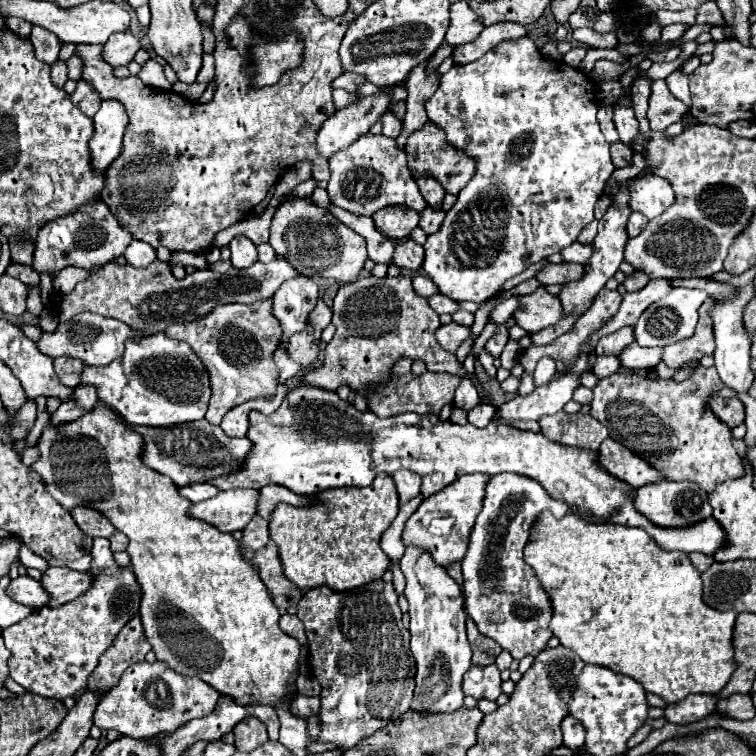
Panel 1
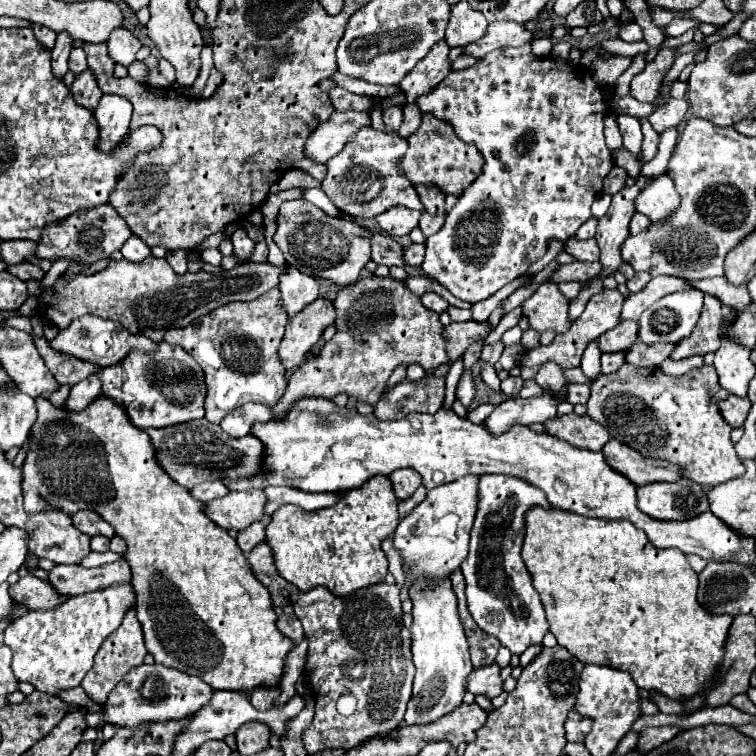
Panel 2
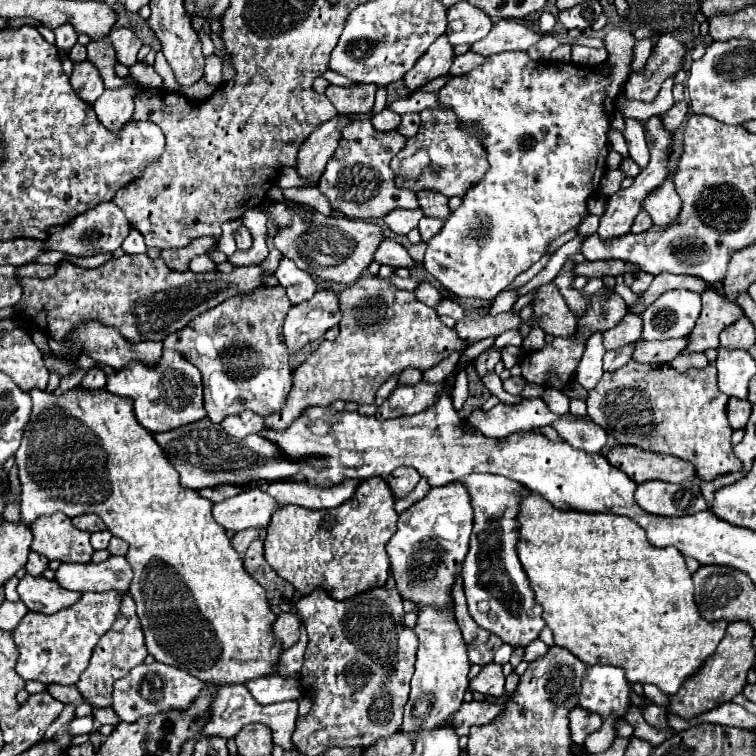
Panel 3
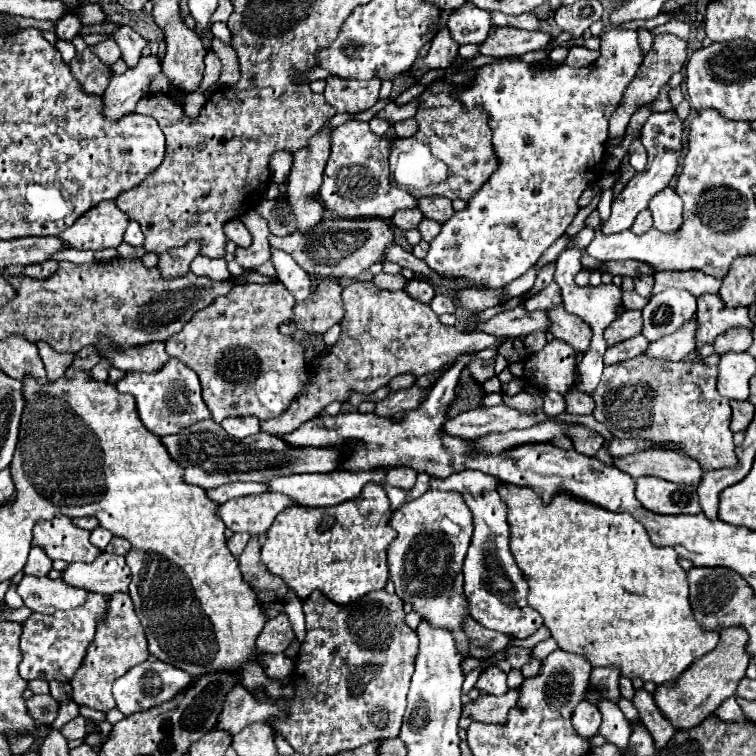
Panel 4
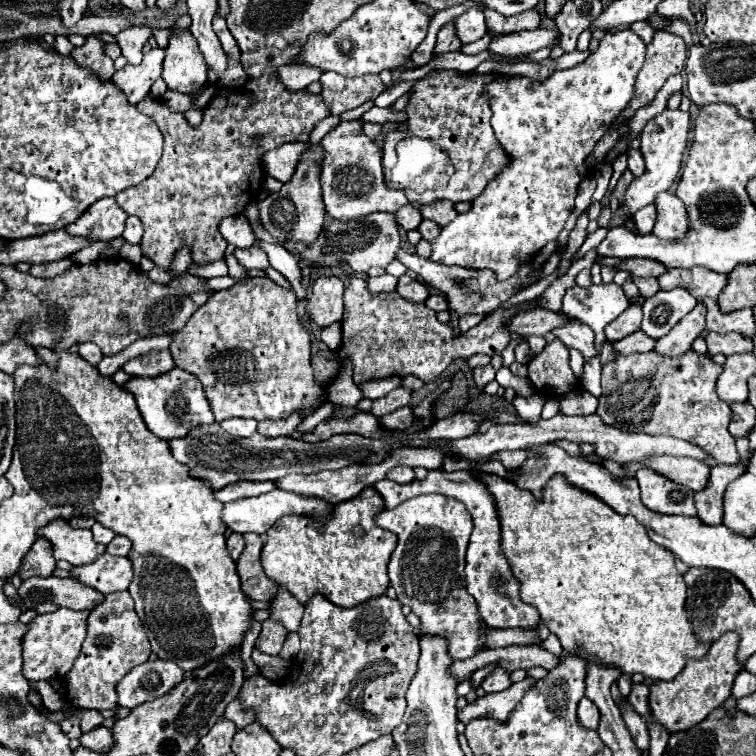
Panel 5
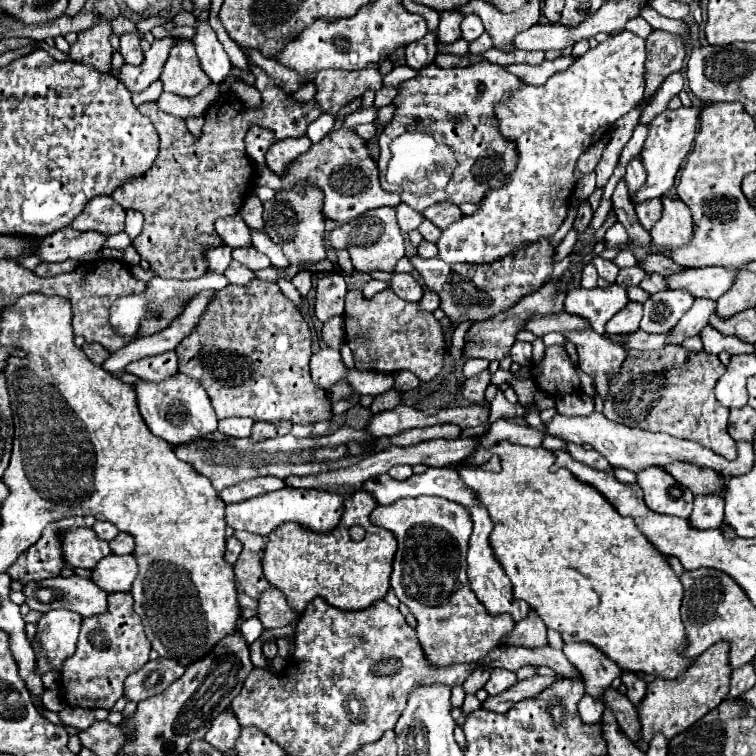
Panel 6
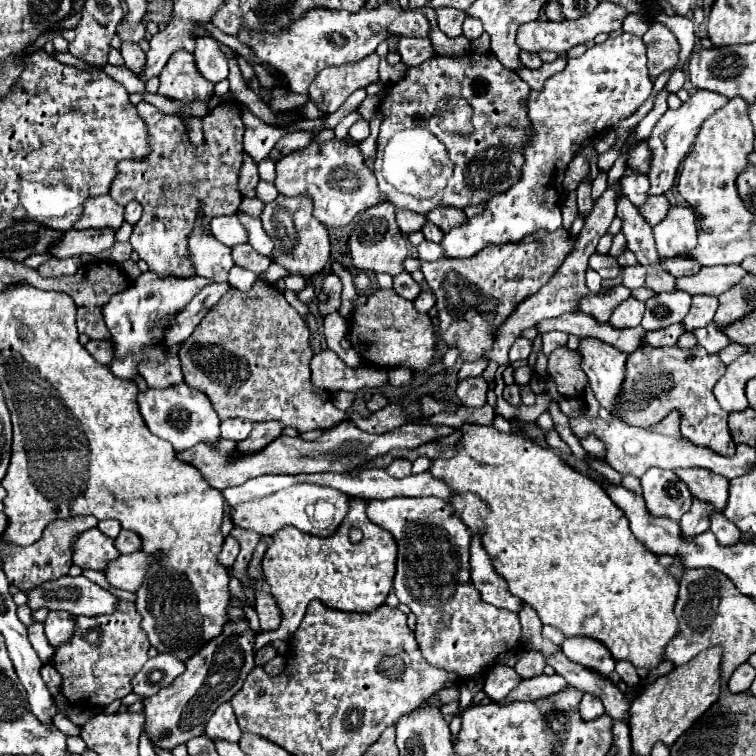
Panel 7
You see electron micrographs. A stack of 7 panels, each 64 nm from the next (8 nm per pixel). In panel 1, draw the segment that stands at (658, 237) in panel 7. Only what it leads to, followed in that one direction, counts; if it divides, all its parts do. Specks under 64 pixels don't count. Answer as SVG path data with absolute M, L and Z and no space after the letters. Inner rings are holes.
M660 176L632 178L626 182L626 188L630 190L628 208L632 212L644 214L646 218L660 216L674 202L674 192L670 184Z

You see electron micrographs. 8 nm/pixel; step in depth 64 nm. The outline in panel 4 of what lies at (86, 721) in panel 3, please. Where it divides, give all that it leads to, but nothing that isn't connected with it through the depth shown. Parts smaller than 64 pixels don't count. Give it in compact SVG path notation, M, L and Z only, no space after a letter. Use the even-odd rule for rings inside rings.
M78 716L78 718L74 718L74 720L70 720L62 730L62 736L66 738L66 740L74 740L74 738L84 738L86 736L86 718L82 718L82 716Z

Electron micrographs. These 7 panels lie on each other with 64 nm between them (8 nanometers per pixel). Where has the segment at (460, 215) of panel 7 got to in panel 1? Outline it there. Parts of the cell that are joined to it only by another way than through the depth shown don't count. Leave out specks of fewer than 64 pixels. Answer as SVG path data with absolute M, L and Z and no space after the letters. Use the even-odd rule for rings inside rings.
M416 176L416 184L420 186L420 192L422 192L424 200L428 202L428 206L440 208L442 198L446 196L444 188L440 188L440 182L432 180L432 176Z

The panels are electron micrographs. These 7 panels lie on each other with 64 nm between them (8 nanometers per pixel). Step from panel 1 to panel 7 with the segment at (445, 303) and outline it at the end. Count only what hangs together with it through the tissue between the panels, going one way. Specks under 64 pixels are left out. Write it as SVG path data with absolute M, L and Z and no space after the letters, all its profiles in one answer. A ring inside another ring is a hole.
M400 272L400 276L394 276L394 290L404 296L406 300L416 300L416 296L420 294L420 284L416 284L412 280L412 276L408 272Z

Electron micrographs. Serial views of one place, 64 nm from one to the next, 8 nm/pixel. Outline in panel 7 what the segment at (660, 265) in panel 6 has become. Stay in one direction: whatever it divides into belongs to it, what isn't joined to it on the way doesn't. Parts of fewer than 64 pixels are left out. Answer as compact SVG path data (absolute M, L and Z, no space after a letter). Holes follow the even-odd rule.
M676 256L676 258L660 258L660 264L662 264L662 268L668 272L668 274L672 274L674 278L678 278L678 276L688 276L688 274L694 274L694 272L698 272L700 270L700 264L696 262L696 260L690 260L690 258L680 258L680 256Z

